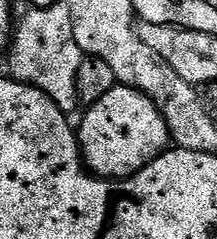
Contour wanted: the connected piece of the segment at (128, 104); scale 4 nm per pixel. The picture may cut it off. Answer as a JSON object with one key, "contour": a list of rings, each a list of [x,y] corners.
{"contour":[[[117,85],[109,89],[109,93],[101,97],[101,101],[97,101],[82,113],[83,120],[77,123],[79,150],[86,170],[101,179],[128,179],[130,175],[136,175],[138,171],[145,169],[145,165],[149,165],[158,155],[168,150],[171,143],[171,134],[165,125],[165,117],[161,117],[157,105],[153,105],[153,101],[149,101],[149,97],[145,97],[145,93],[137,89]]]}

